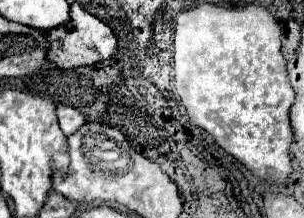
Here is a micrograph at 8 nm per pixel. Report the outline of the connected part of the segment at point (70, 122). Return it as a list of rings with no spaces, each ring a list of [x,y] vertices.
[[[59,106],[57,116],[59,116],[59,126],[65,136],[75,134],[85,124],[85,118],[71,106]]]

